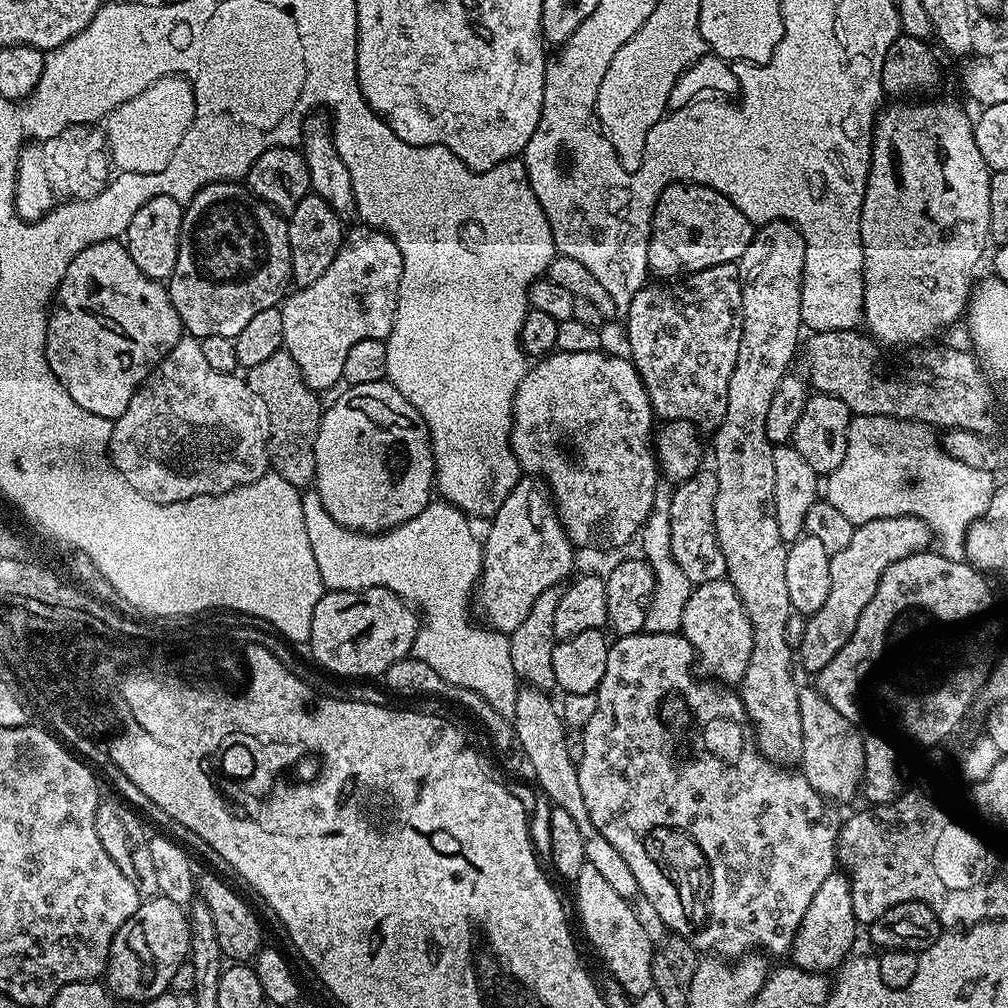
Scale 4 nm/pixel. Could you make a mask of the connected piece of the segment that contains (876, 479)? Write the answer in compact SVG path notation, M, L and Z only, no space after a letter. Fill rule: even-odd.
M853 415L848 427L846 458L838 470L827 473L822 484L826 502L839 510L845 518L850 518L854 526L895 516L916 516L928 523L939 551L951 560L961 559L964 555L964 536L973 520L984 515L994 491L993 473L978 470L960 462L944 451L938 443L938 436L929 425L918 420L900 420L897 416L857 416Z

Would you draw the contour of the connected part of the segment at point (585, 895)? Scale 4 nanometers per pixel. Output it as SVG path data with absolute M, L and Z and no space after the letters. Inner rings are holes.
M584 864L581 873L574 882L576 888L576 906L584 932L589 942L596 947L604 960L609 975L623 986L629 997L635 998L652 988L652 954L654 945L642 931L631 903L620 897L611 886L606 884L596 868Z

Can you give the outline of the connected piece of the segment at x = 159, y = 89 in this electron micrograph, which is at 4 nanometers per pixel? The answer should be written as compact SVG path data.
M156 79L150 84L144 84L138 92L132 96L124 97L124 100L117 101L112 110L102 117L106 138L104 149L106 150L106 172L136 172L142 176L160 176L168 170L168 154L178 142L180 134L184 132L188 120L192 114L192 96L184 82L180 80L164 80L156 84Z

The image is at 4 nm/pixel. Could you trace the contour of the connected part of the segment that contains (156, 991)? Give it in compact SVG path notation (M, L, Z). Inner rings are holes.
M159 894L145 899L138 906L136 913L126 921L114 934L112 948L108 952L106 984L117 1001L133 1000L140 1004L143 1000L156 1000L172 987L172 979L178 970L189 959L192 951L192 926L189 915L181 905L170 902L170 898Z

